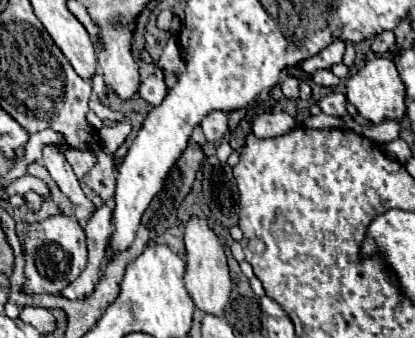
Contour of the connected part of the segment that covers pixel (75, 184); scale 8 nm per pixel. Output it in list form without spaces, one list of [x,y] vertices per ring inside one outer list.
[[[48,144],[48,146],[44,146],[44,156],[40,162],[46,166],[46,170],[50,172],[50,176],[62,190],[62,194],[72,202],[72,206],[82,206],[88,210],[88,216],[92,216],[94,204],[82,192],[76,174],[72,172],[70,164],[64,160],[64,154],[60,154],[52,144]]]

